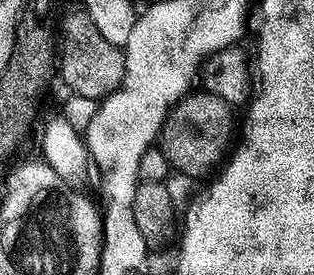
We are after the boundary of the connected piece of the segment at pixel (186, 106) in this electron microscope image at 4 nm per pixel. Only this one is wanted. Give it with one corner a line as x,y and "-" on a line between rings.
201,89
187,94
175,107
171,107
160,132
160,146
164,157
168,157
171,168
177,174
179,171
190,179
205,180
213,176
227,158
236,139
234,111
235,108
231,104

